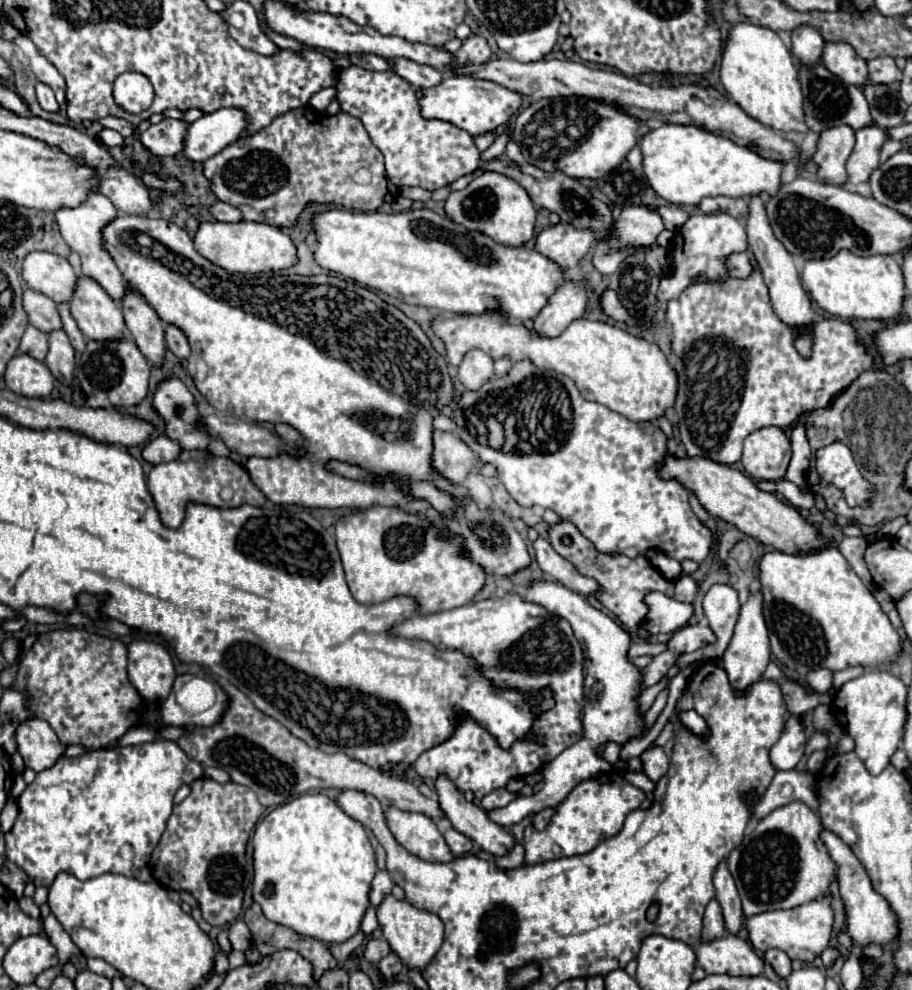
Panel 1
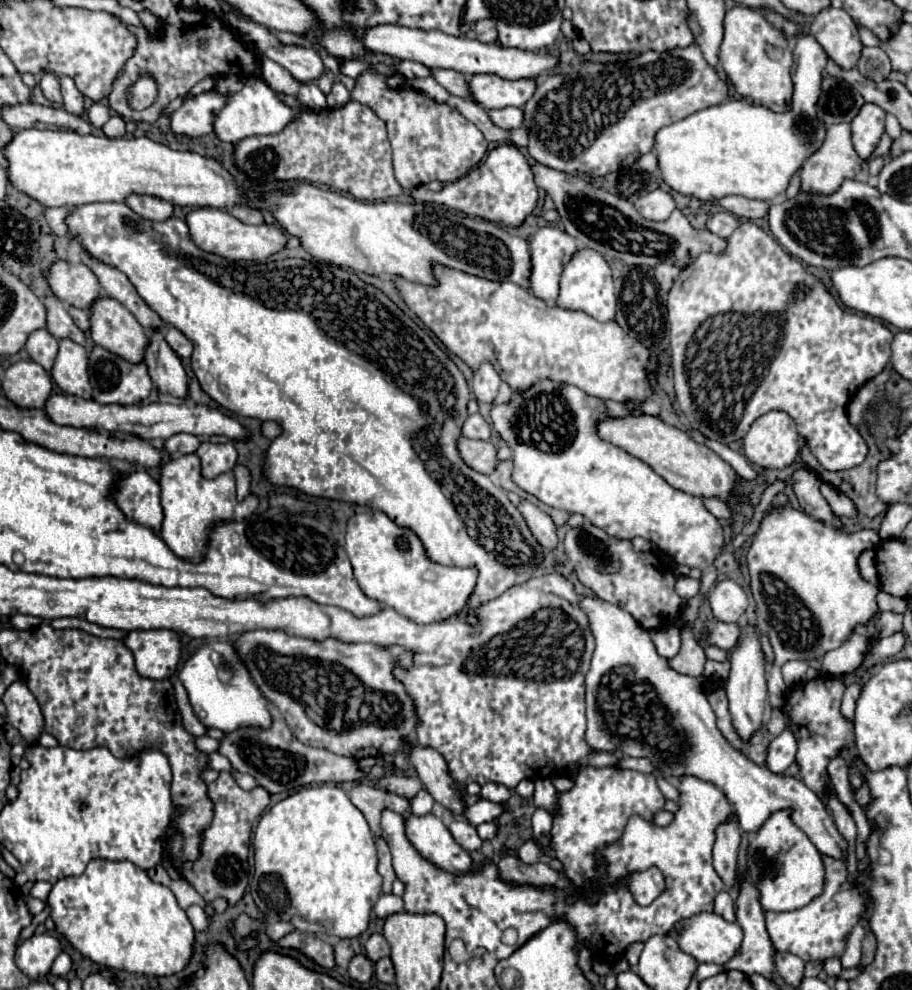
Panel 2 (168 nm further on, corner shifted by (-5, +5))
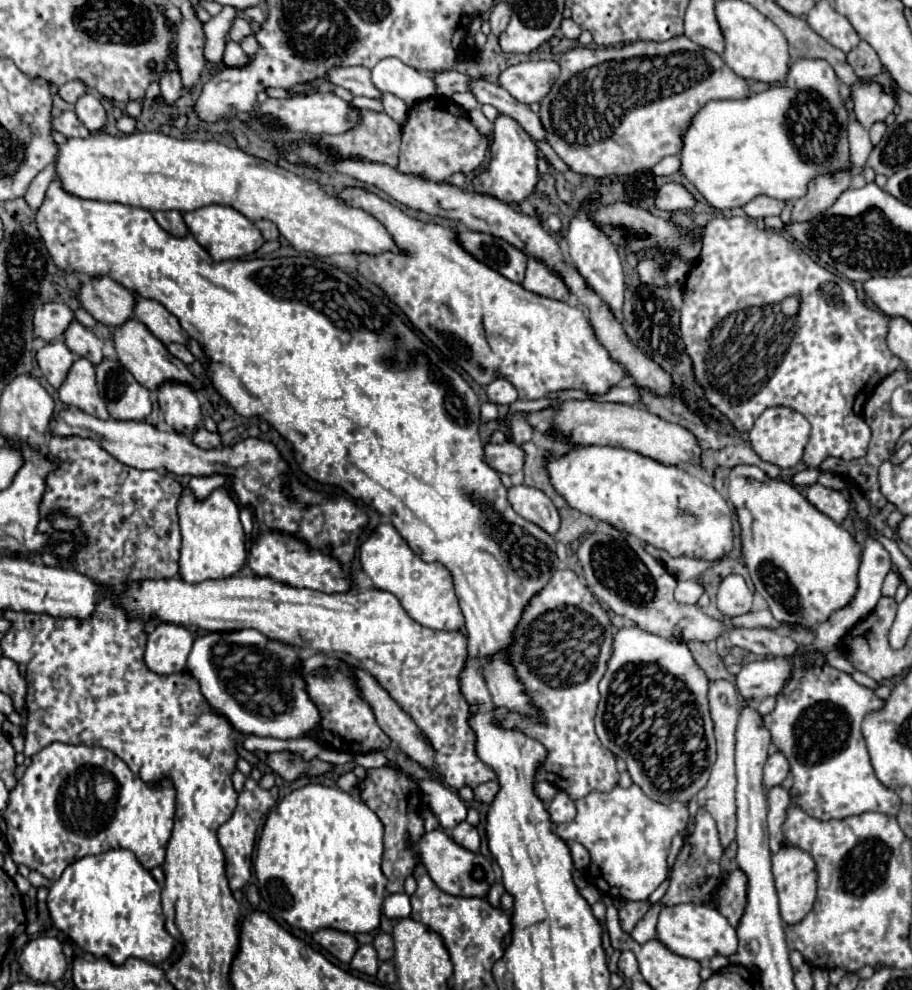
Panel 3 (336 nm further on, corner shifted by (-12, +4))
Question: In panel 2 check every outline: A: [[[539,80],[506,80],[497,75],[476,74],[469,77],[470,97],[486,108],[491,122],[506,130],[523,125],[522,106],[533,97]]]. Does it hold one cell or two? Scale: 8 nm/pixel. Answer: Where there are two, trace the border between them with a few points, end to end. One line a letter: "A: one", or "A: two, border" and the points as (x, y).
A: two, border (521, 108), (518, 106), (505, 106), (486, 109)

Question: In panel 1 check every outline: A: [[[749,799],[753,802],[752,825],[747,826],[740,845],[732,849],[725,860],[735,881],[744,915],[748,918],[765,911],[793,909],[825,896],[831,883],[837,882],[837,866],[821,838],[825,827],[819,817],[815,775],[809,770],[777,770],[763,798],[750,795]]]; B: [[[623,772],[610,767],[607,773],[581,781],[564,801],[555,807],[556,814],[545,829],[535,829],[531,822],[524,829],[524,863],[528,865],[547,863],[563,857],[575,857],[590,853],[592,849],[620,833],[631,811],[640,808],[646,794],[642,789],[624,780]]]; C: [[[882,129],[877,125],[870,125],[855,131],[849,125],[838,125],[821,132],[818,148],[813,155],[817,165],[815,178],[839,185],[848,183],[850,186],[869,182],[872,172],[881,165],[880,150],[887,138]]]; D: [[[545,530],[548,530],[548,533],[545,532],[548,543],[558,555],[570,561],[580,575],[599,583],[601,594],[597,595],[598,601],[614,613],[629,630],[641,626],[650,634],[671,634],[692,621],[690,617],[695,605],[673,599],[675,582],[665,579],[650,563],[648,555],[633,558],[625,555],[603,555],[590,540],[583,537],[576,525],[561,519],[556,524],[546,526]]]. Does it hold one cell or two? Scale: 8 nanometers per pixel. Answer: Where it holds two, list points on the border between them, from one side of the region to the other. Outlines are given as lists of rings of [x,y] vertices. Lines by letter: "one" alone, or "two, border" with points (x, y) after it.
A: two, border (817, 810), (801, 800), (795, 800), (783, 804), (767, 815), (753, 821)
B: one
C: two, border (855, 131), (855, 142), (844, 165), (847, 182)
D: two, border (672, 596), (657, 590), (648, 592), (642, 598), (647, 606), (647, 612), (641, 625)

